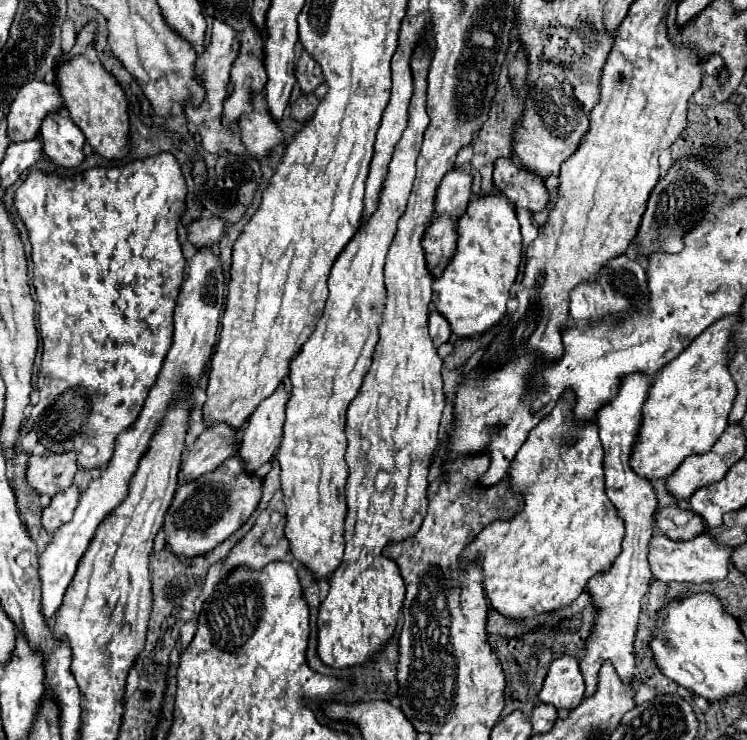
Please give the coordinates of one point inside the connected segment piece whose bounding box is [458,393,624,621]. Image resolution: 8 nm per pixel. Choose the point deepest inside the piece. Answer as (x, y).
(539, 561)

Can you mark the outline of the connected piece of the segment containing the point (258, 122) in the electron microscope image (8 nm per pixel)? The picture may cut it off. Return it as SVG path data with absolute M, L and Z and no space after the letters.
M264 93L252 95L252 111L238 119L238 127L240 127L240 137L246 151L256 157L268 155L270 149L284 139L282 131L268 115Z

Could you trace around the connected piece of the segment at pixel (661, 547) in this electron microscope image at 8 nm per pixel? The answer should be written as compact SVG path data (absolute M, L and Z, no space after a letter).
M654 533L648 545L648 563L652 577L658 581L690 581L690 583L704 583L704 581L720 581L728 575L730 567L730 547L720 547L714 539L706 533L690 539L690 541L672 541L662 533Z

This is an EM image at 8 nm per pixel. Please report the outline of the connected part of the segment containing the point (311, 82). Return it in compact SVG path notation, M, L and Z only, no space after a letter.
M302 51L300 59L296 61L296 81L302 89L302 93L314 91L322 83L320 67L318 67L318 63L314 63L314 59L306 51Z

